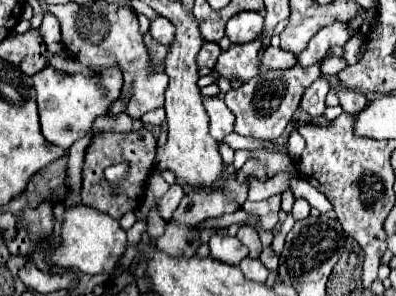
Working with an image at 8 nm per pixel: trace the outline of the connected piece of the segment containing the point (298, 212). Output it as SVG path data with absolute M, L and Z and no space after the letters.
M299 198L299 200L295 200L295 206L293 206L293 212L291 214L293 214L295 220L303 220L303 218L309 216L309 210L311 210L309 202L303 200L303 198Z

